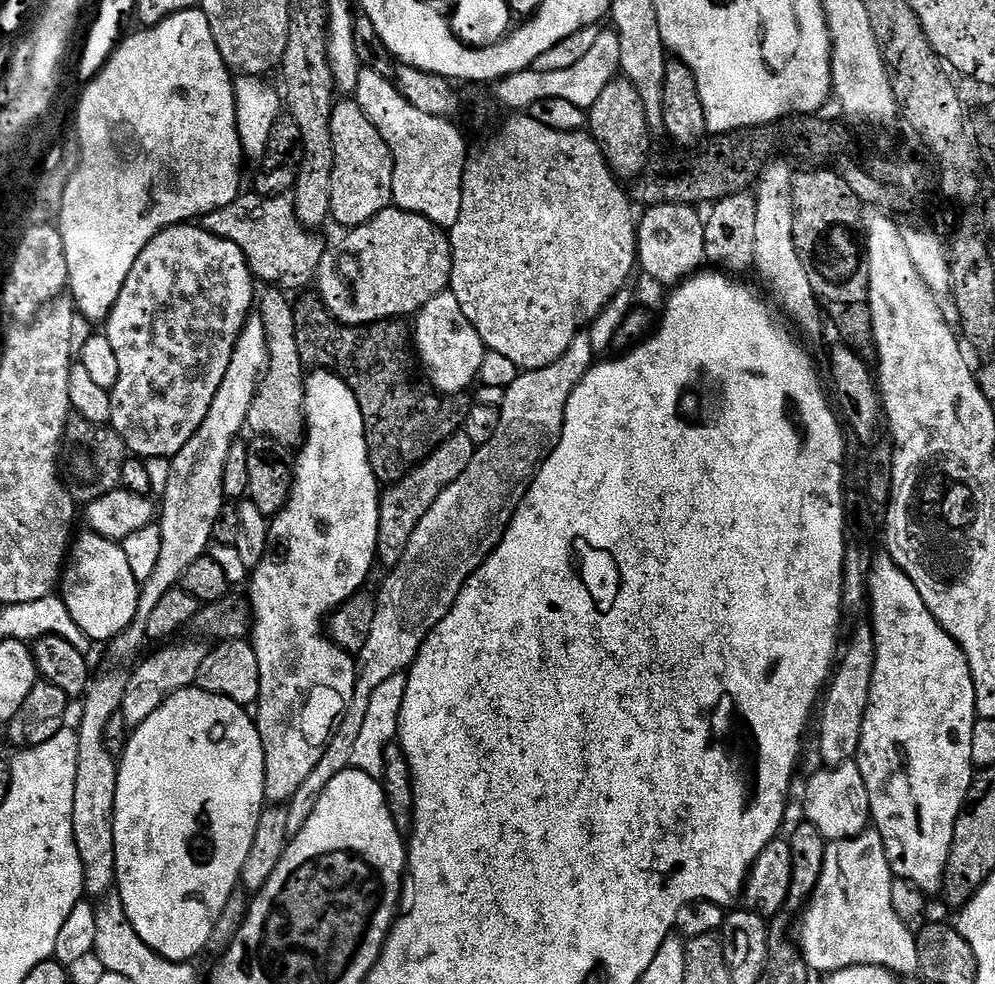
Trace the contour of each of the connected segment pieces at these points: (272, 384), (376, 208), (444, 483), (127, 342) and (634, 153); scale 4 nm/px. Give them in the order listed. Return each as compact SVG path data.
M275 286L265 287L263 291L264 293L261 296L259 293L258 296L258 315L262 326L266 326L268 366L260 377L254 402L250 402L246 428L249 433L269 436L283 444L296 446L303 441L306 427L304 414L306 366L298 354L298 334L294 330L294 304Z
M344 98L332 110L330 134L334 146L334 170L330 190L331 219L337 220L344 230L351 230L370 222L382 210L393 207L392 183L394 162L382 134L366 118L355 99Z
M461 430L448 438L446 442L440 444L439 447L433 449L431 455L419 465L420 472L414 478L422 478L424 498L414 500L416 504L410 508L412 514L402 514L402 512L400 514L384 514L384 522L379 522L376 557L380 566L383 565L384 569L390 570L401 561L402 554L405 553L405 548L409 544L418 522L424 517L425 510L437 501L442 490L452 485L461 476L463 470L470 466L476 449L476 445L470 441L470 436Z
M192 222L183 224L173 224L170 228L162 229L146 246L146 250L142 250L142 254L138 254L138 258L134 262L134 266L130 269L130 275L126 278L126 286L122 286L122 294L118 294L118 302L114 302L114 310L110 310L106 321L106 334L110 338L110 346L114 346L114 355L118 358L118 382L110 389L112 401L110 402L110 410L112 411L110 426L122 438L122 442L128 448L129 453L133 457L139 458L158 458L159 456L174 457L180 453L182 446L186 446L186 442L190 442L190 438L194 438L194 434L198 430L198 426L202 426L202 422L206 422L206 414L210 410L210 402L214 402L214 394L218 394L218 386L222 386L222 378L226 378L226 370L230 366L230 358L234 354L234 346L240 337L240 331L244 329L244 323L247 322L250 313L254 308L254 292L252 296L252 284L254 285L254 277L248 269L246 258L242 254L242 250L238 250L238 246L234 246L234 242L230 242L226 238L218 238L214 234L210 234L203 226L197 226Z
M614 79L610 86L606 86L606 90L602 90L598 102L594 102L594 106L587 109L587 123L600 144L604 159L617 177L635 178L648 167L648 151L652 148L648 141L650 121L642 106L642 98L638 98L638 90L629 80Z

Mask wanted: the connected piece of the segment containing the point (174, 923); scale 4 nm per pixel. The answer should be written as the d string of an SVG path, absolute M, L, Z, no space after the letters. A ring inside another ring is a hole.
M195 686L183 692L174 692L154 710L129 735L125 750L119 757L118 790L114 802L114 850L116 851L115 891L119 893L126 918L138 932L138 937L162 958L174 961L195 961L195 956L205 951L207 938L214 922L222 912L226 900L240 884L240 871L246 866L246 854L254 843L254 830L258 830L258 818L266 807L264 798L264 751L262 738L256 729L256 721L245 705L225 696L210 694Z

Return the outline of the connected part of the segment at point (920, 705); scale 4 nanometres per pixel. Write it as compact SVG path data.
M881 554L876 561L871 561L868 573L867 603L872 604L872 633L876 639L876 661L874 662L874 674L870 682L870 702L866 706L866 718L862 722L862 742L858 746L854 763L860 767L862 782L866 782L866 790L870 794L870 820L875 832L882 838L888 865L893 877L914 882L926 894L939 893L944 887L944 867L950 858L950 846L954 842L954 826L961 810L964 809L964 801L968 798L968 792L972 789L972 777L974 765L972 763L972 739L974 738L974 726L977 722L976 695L974 694L974 678L970 674L970 666L966 654L957 648L954 638L942 625L930 614L926 602L922 602L922 594L918 594L918 586L910 582L910 578L894 562L894 558L887 554Z

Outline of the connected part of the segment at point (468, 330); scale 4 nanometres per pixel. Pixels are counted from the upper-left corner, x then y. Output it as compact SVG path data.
M450 290L430 298L430 302L426 302L426 306L416 313L414 323L416 323L416 332L414 328L416 352L420 355L429 378L432 379L431 387L440 394L467 393L469 391L467 388L471 389L477 383L486 349L470 318L462 314L458 298L454 298Z

